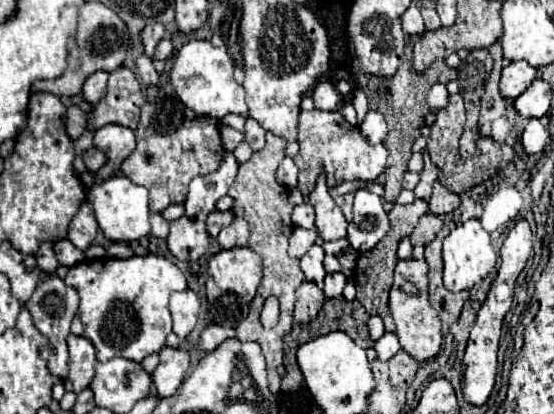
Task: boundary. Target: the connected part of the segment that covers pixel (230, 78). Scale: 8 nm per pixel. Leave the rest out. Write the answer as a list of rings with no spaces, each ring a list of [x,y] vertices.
[[[190,40],[184,44],[174,60],[172,86],[176,98],[196,114],[208,114],[212,118],[224,118],[226,114],[248,114],[248,106],[244,100],[244,88],[234,80],[234,62],[228,56],[226,48],[216,48],[208,40]]]

